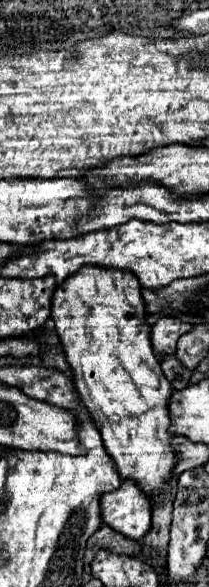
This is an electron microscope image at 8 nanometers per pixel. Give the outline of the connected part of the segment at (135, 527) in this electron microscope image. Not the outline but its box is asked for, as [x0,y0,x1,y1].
[100,483,152,541]

